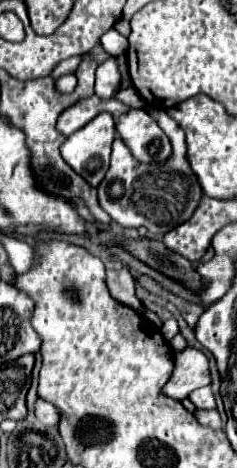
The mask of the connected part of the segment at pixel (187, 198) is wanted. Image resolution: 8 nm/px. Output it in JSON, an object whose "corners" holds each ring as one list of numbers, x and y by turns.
{"corners":[[178,122,170,124,172,154,164,162,136,162,128,146,118,136,112,144,112,160,104,180,98,186,98,202,114,222,124,228,146,226,152,234,166,234,168,230,184,224,200,204,202,188,196,174,192,174,186,158,186,138]]}

